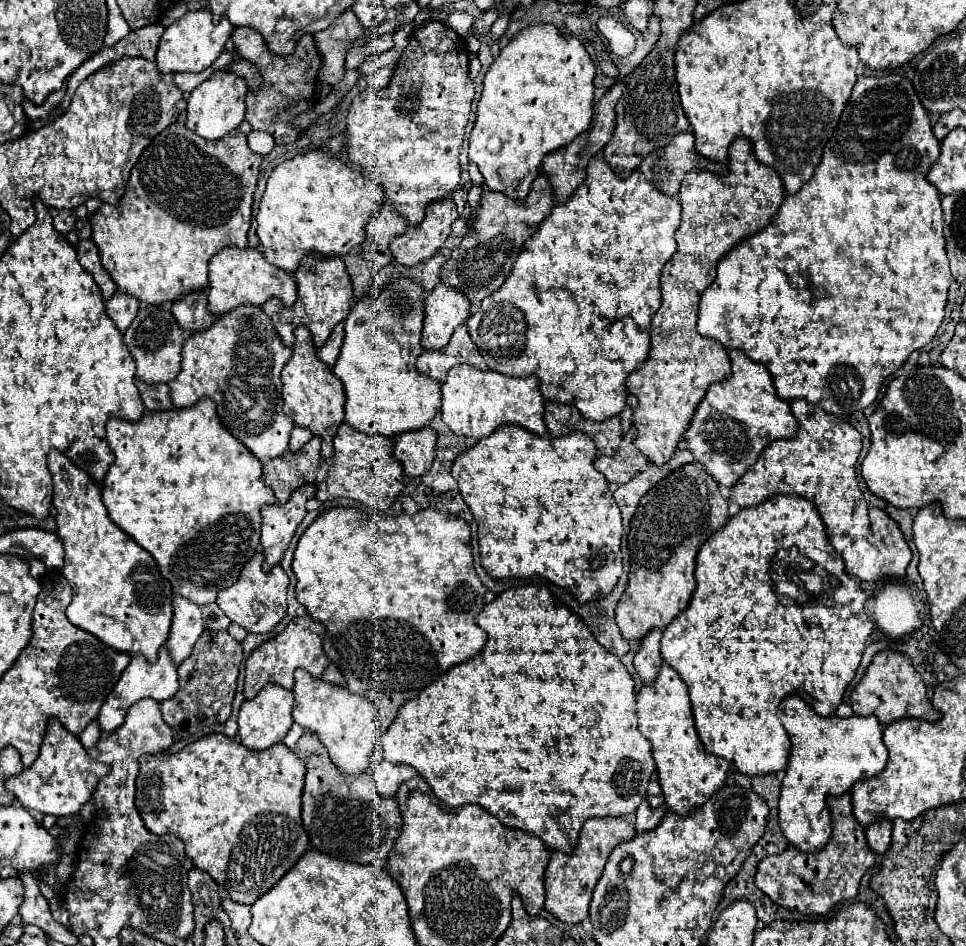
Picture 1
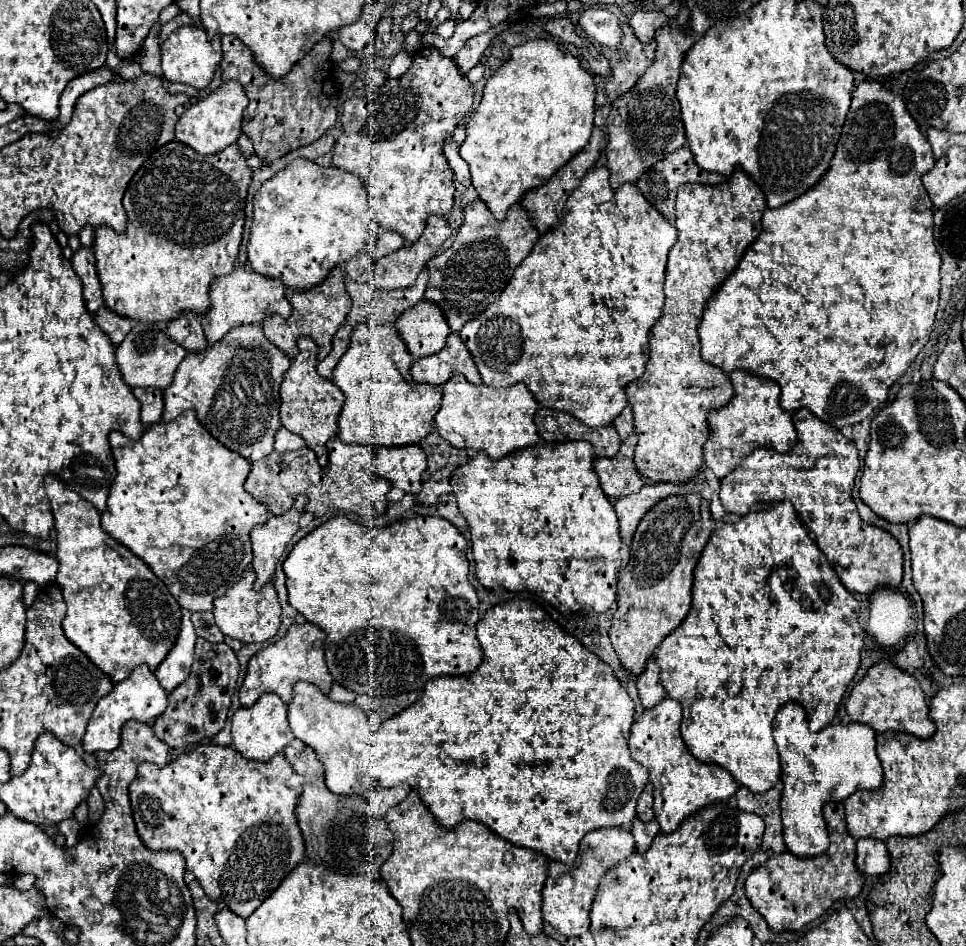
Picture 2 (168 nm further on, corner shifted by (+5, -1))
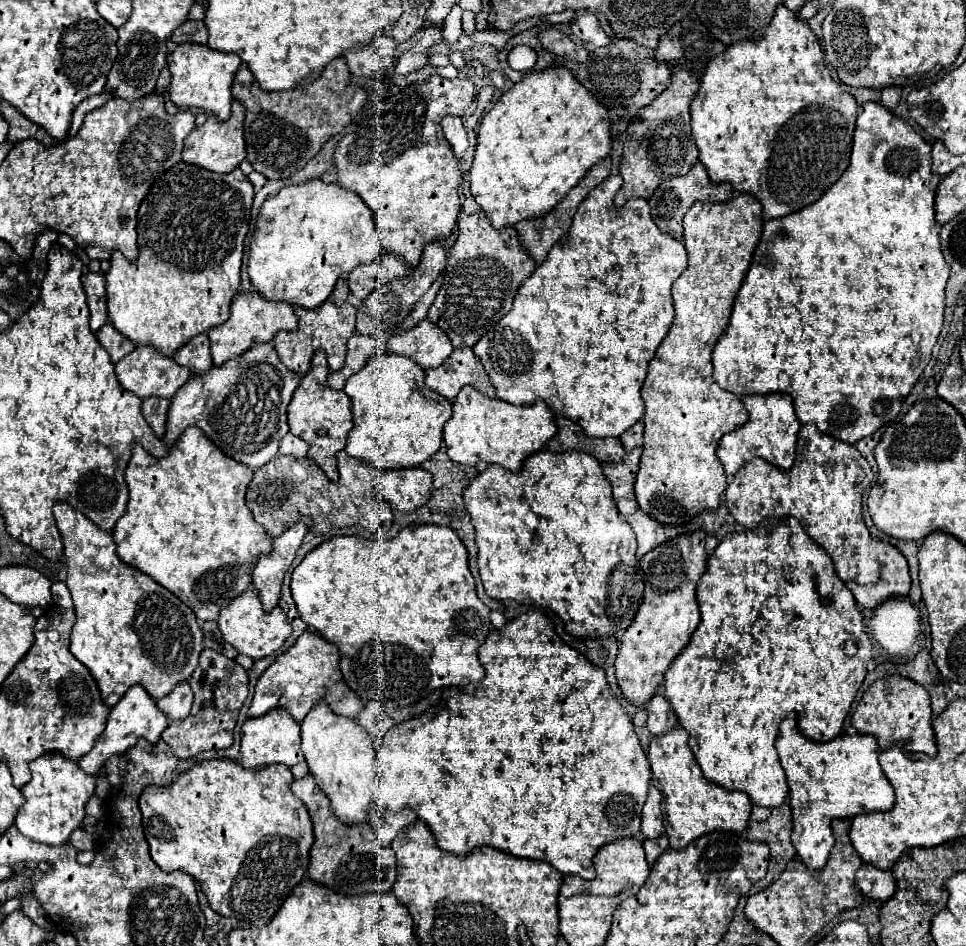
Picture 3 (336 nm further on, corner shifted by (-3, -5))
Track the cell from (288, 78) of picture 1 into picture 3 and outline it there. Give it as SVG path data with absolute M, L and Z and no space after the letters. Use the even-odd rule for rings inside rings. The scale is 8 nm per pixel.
M334 58L320 74L320 78L308 86L296 86L286 92L268 92L262 90L256 78L252 78L252 72L242 64L234 76L232 96L238 98L246 106L246 120L244 120L244 138L246 138L246 150L248 160L254 166L256 172L262 172L266 178L286 178L292 172L306 166L306 162L318 154L322 144L326 144L332 136L340 134L350 120L358 114L362 104L366 102L366 92L352 92L350 86L350 70L344 58Z

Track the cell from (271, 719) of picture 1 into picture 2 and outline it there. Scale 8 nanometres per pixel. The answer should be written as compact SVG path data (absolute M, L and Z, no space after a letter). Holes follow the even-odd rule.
M264 694L254 706L238 708L232 716L232 740L234 748L248 760L268 762L272 756L282 754L286 744L294 740L286 718L286 704L276 694Z

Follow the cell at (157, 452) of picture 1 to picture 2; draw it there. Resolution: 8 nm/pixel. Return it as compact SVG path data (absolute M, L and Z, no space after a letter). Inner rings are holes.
M192 410L174 422L148 426L138 442L130 442L130 438L120 432L112 432L110 444L118 476L102 514L104 532L144 560L184 610L212 610L214 598L224 596L230 588L228 584L238 582L252 562L250 530L268 520L268 506L256 502L244 490L250 464L240 458L240 454L232 454L226 446L220 446L220 442L198 424L196 412Z

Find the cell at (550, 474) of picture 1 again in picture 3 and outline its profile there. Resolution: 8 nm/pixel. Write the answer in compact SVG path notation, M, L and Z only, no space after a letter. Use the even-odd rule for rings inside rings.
M542 450L536 452L534 456L526 458L520 472L506 472L502 466L490 464L484 472L480 472L466 488L464 488L464 504L466 510L472 518L472 524L476 528L476 544L478 544L478 572L480 578L484 582L486 594L490 598L496 600L516 600L518 604L534 604L534 606L544 606L554 610L566 624L566 630L574 636L584 636L584 638L602 638L602 636L614 636L616 640L620 640L622 632L628 628L628 624L632 622L636 608L642 602L642 570L638 568L638 560L636 560L636 536L632 534L632 528L620 518L616 504L612 500L612 490L610 490L610 482L604 476L604 470L600 466L600 462L596 462L596 458L592 458L590 454L578 452L578 450L570 450L570 452L558 452L554 456L554 452Z

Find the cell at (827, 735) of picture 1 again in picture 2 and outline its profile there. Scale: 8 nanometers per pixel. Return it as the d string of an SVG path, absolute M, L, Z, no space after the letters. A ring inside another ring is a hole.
M786 702L774 718L774 742L782 762L782 824L784 844L800 858L818 856L828 850L828 832L822 816L826 802L842 802L856 790L878 790L882 786L882 764L876 756L876 734L868 726L838 724L820 732L808 730L806 712L796 702Z

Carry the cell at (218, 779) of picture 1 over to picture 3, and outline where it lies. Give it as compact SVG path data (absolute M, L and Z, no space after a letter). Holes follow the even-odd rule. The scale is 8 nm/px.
M212 758L196 762L170 786L146 786L138 802L152 860L162 870L182 870L198 880L214 912L248 922L252 928L266 926L286 896L306 876L308 854L314 842L310 814L292 796L290 782L292 772L288 766L272 764L244 770L236 760Z

